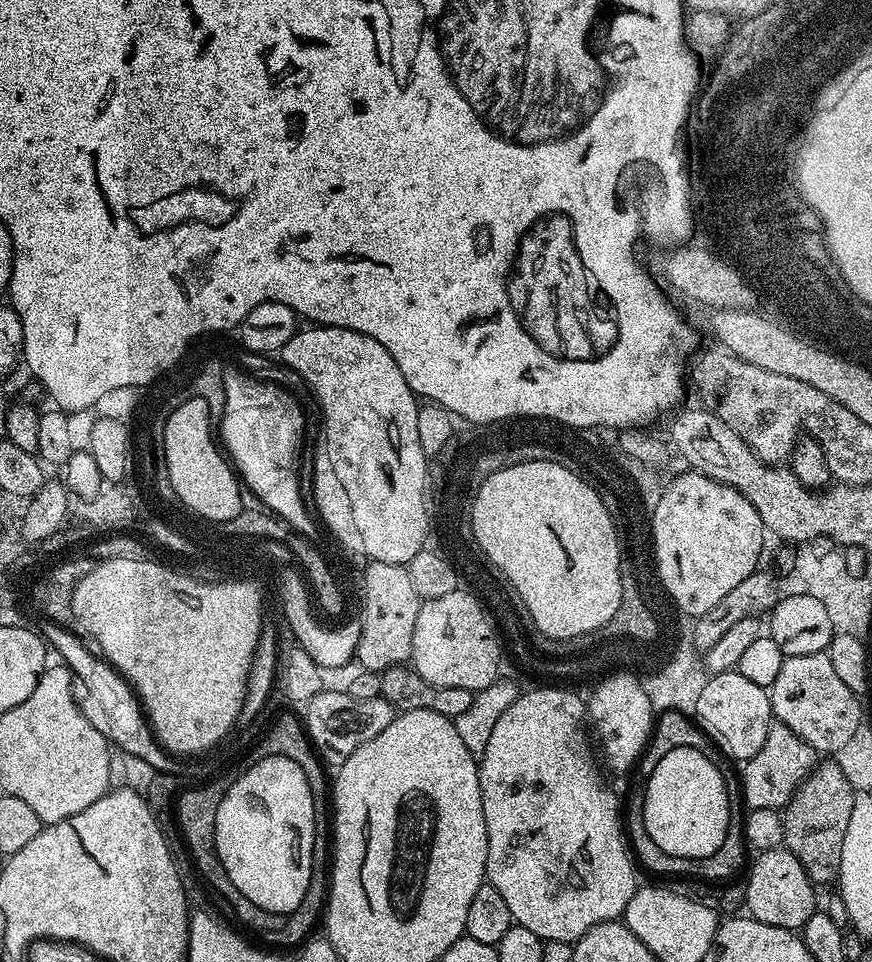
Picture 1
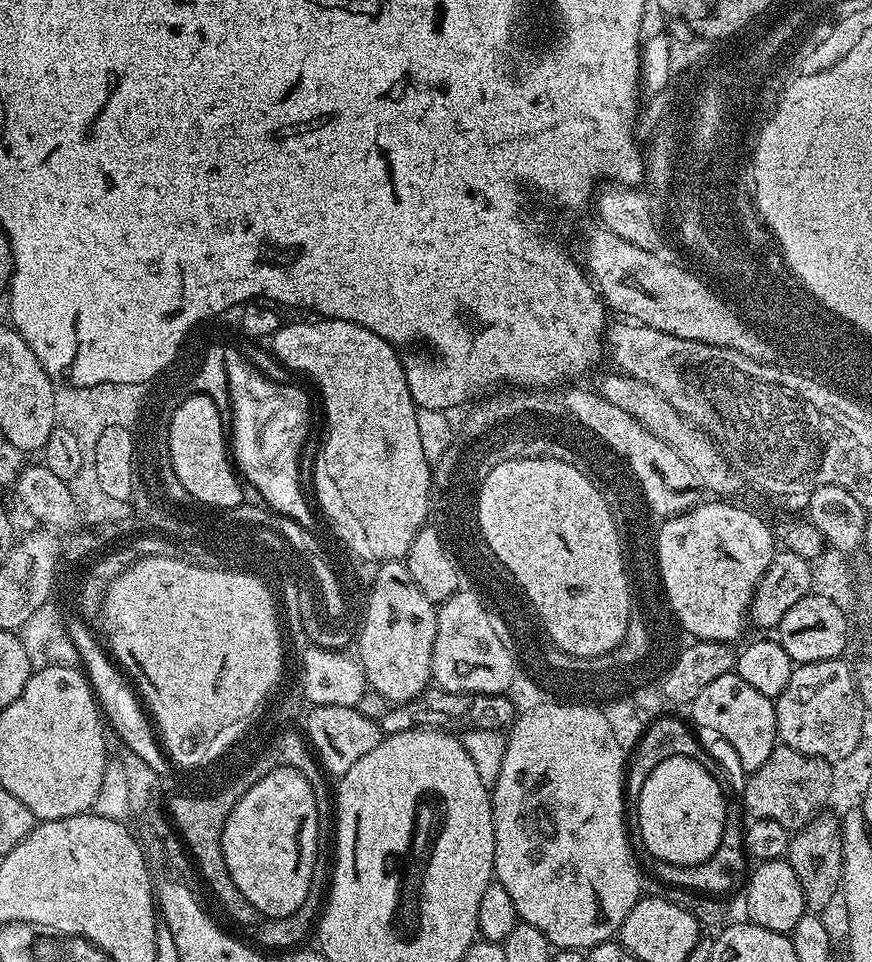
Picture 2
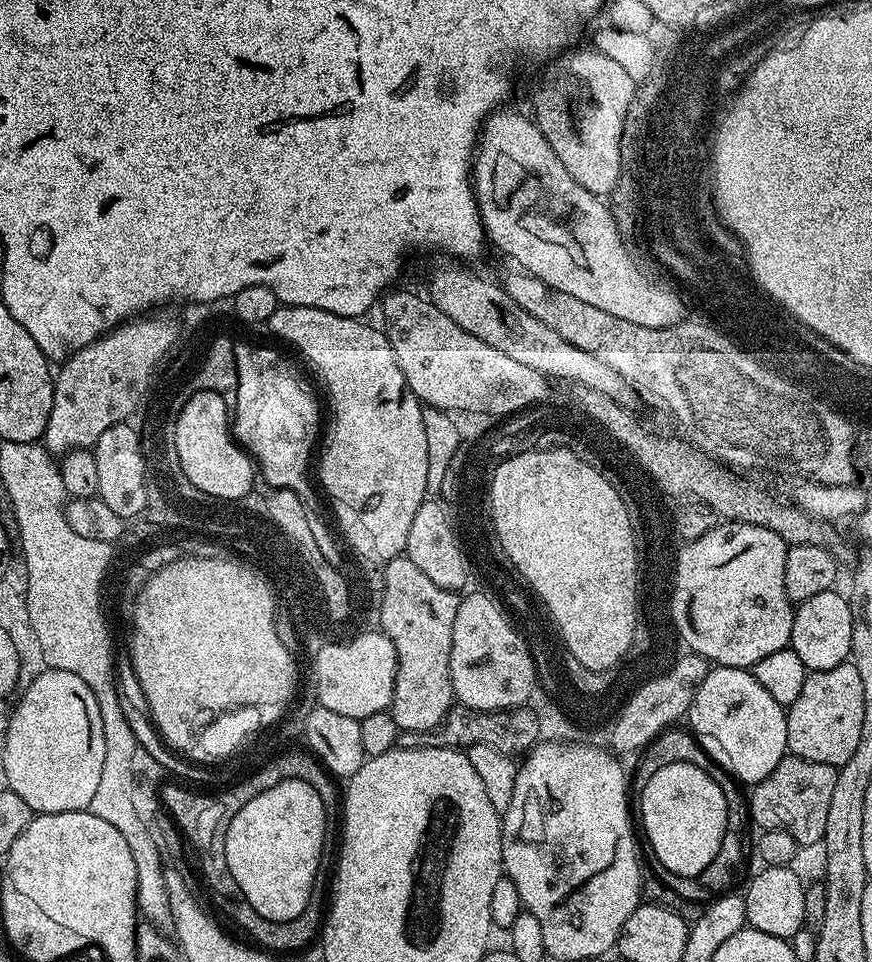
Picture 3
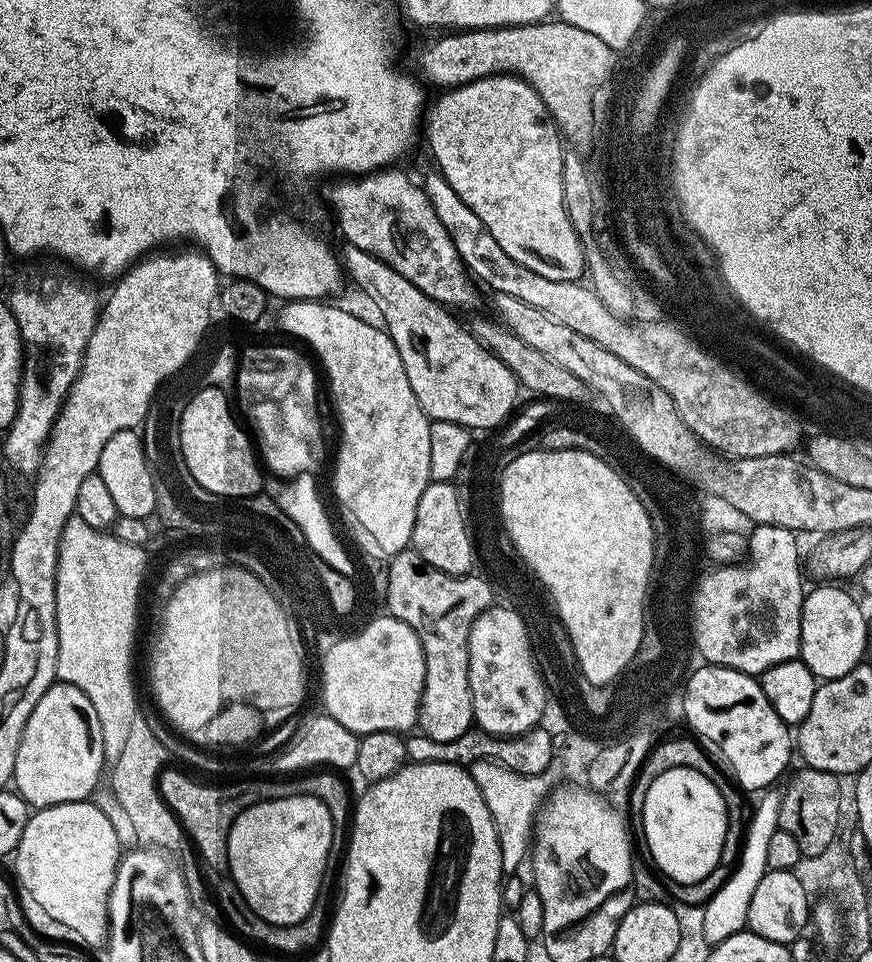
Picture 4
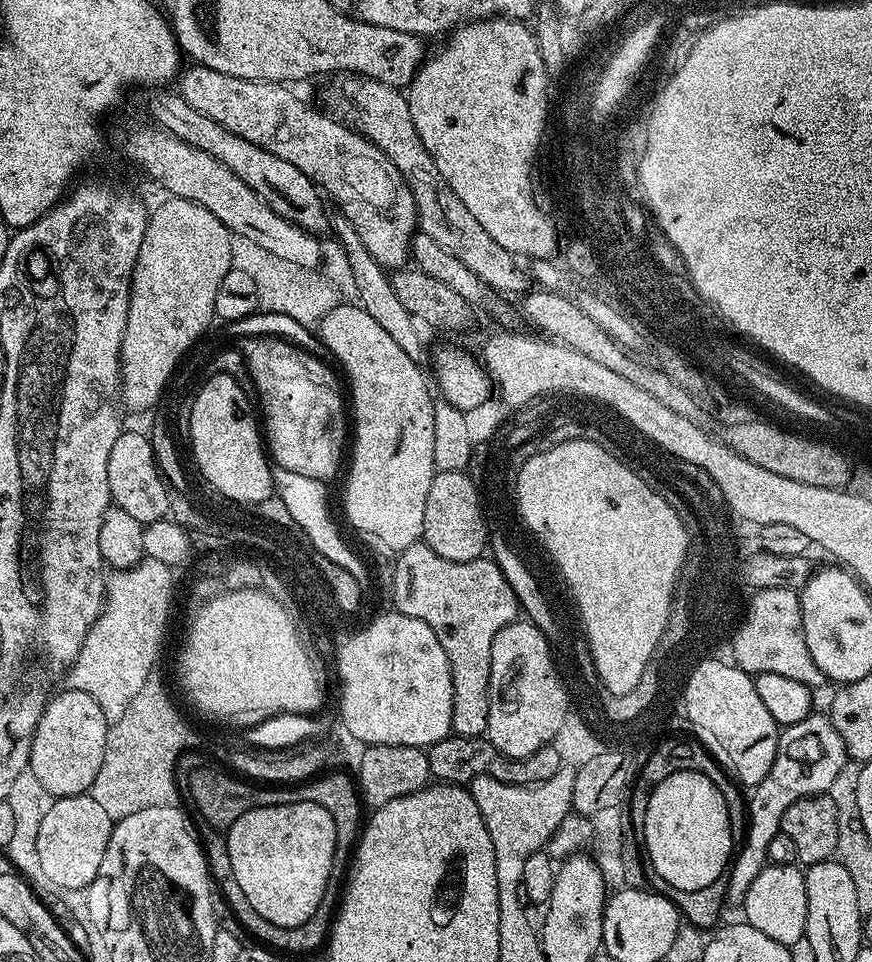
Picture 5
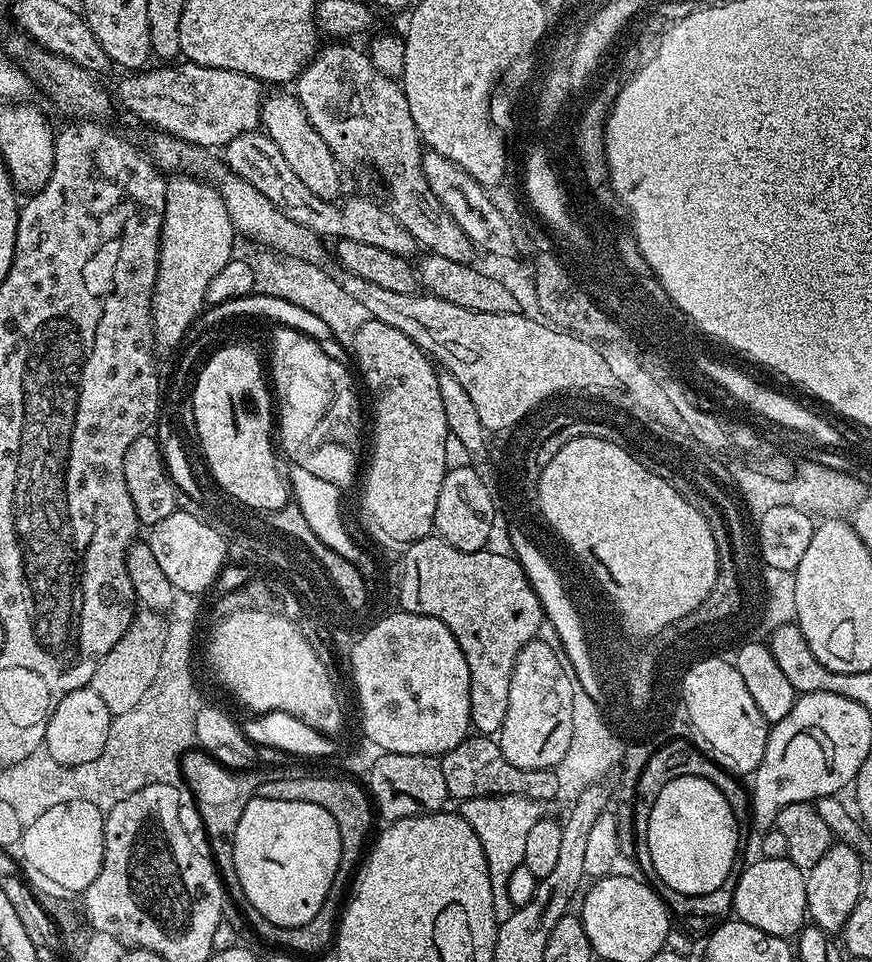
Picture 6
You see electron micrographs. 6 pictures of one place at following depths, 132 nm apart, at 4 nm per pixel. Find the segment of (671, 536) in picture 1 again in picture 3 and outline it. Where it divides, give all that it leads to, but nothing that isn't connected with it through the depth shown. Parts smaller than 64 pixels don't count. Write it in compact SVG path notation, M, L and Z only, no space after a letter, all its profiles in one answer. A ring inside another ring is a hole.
M720 522L708 533L703 534L703 539L692 542L685 546L687 551L680 560L679 588L676 588L675 614L676 621L679 621L679 639L685 644L688 643L693 653L704 657L705 660L713 665L722 668L742 668L750 670L762 658L769 654L775 654L778 650L789 647L792 643L792 613L794 611L793 601L789 600L784 593L784 575L786 574L786 562L788 561L789 545L784 542L782 537L773 530L764 529L762 526L748 525L733 522Z

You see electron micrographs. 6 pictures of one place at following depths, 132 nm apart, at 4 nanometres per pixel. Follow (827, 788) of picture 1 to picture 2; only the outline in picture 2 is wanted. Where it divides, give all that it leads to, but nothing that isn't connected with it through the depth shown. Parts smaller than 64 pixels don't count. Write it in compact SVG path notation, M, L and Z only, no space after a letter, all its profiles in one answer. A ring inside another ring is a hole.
M822 812L816 816L805 828L799 829L793 835L786 859L798 876L805 909L812 914L822 913L843 883L844 859L840 820L830 812Z

